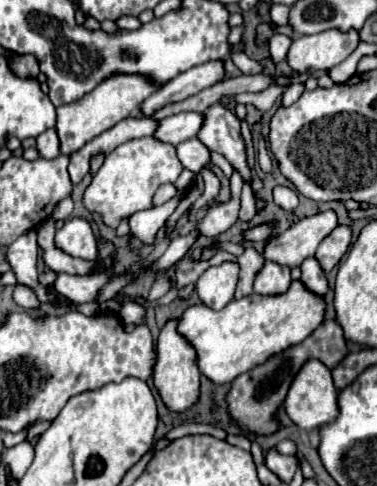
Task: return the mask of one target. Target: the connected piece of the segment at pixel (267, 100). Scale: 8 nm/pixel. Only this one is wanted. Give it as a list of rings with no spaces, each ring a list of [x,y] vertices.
[[[272,84],[267,89],[258,93],[241,93],[235,95],[235,101],[244,105],[253,104],[258,110],[270,110],[277,100],[288,88],[289,84],[281,86]]]

